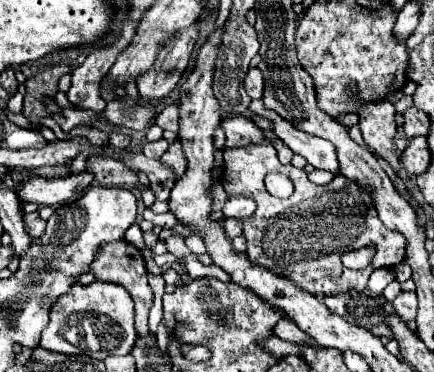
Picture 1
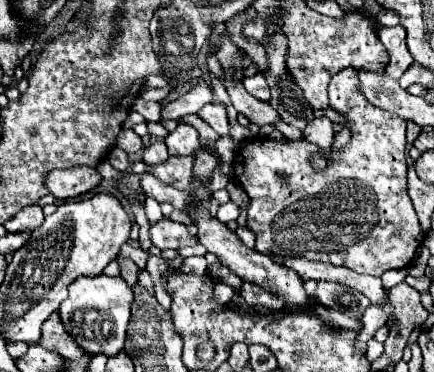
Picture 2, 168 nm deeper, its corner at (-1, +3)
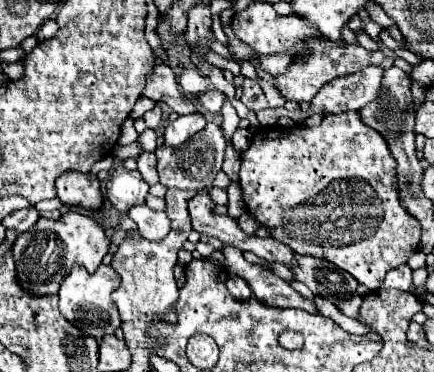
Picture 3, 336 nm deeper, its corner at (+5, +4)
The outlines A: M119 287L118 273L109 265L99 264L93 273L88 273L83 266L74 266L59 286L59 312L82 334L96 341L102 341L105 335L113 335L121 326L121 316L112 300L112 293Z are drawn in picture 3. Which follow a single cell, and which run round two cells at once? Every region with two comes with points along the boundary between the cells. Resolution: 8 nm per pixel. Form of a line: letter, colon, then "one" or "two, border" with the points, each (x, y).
A: one

